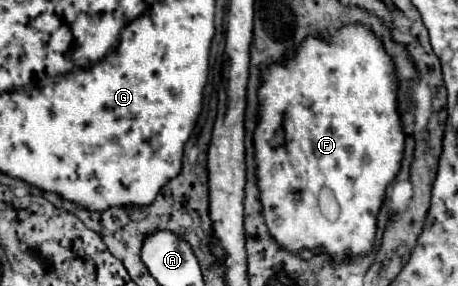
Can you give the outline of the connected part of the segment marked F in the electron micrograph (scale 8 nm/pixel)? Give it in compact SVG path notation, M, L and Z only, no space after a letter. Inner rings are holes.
M350 24L344 26L340 30L334 32L330 42L324 42L322 38L306 38L306 42L302 42L298 54L286 62L286 66L270 66L270 70L266 70L264 74L264 82L262 82L262 90L258 90L258 96L262 98L262 114L258 120L258 128L254 132L254 144L256 144L256 166L258 166L258 186L260 186L260 200L264 206L264 218L268 224L270 234L274 234L274 238L278 240L278 244L286 250L294 250L300 252L302 258L310 258L314 252L326 252L330 254L336 262L348 260L350 256L360 256L360 254L368 254L372 250L372 240L376 234L376 214L380 210L382 198L384 198L384 190L386 186L394 180L394 176L400 170L400 158L402 158L402 150L404 150L404 134L400 128L400 118L398 118L398 110L396 110L396 86L390 80L392 74L392 60L390 56L382 50L382 44L378 42L378 38L360 24ZM278 116L282 118L282 140L278 146ZM328 186L334 196L336 202L340 206L340 216L336 218L336 222L328 220L322 216L320 212L320 190Z

